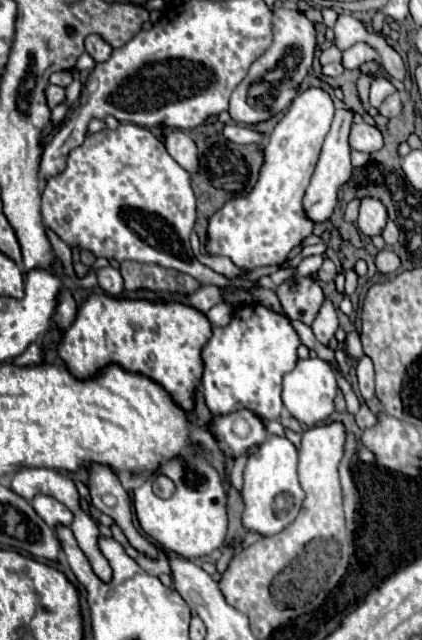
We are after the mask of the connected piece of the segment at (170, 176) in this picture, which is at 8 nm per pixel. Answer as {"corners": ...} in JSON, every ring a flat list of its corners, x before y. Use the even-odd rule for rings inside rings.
{"corners":[[122,123,116,131,104,129,96,135,86,135,84,145,70,153,66,171,54,179,48,179,46,189,42,191,42,219,44,225,50,227,64,243,88,249,96,257,156,263,168,269,188,273,200,283,216,287,250,289,250,297,254,297,254,303,260,303,276,313,286,315,272,289,262,289,254,279,224,277,198,263,188,239,196,221,196,199,190,187,190,175,168,155,166,147,148,129,138,127,134,123]]}

